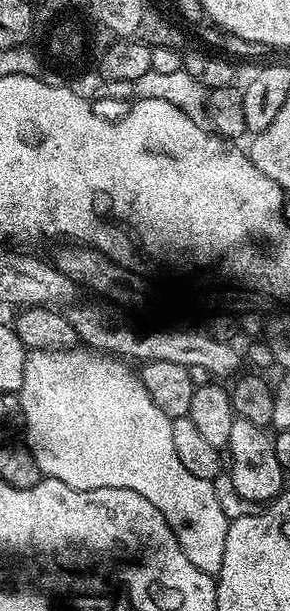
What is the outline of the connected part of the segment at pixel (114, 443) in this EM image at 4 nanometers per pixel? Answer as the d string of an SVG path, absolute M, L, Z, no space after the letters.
M74 347L71 349L61 350L41 350L32 349L27 354L27 362L23 368L23 382L18 391L19 402L23 408L23 423L25 426L25 443L33 451L33 459L37 459L37 467L41 467L44 477L52 477L53 479L61 479L61 483L69 483L69 487L74 489L100 489L101 487L121 487L129 491L137 491L137 495L145 495L145 499L149 499L149 503L153 503L153 507L157 507L157 511L161 511L161 515L165 515L165 523L169 523L169 527L173 531L173 535L177 539L177 543L181 543L181 551L185 551L185 555L189 555L189 563L193 563L193 567L197 567L201 571L212 575L218 575L221 571L221 563L227 559L227 530L229 528L229 521L227 522L227 513L223 510L223 505L219 502L219 493L214 488L216 487L212 482L205 479L197 479L197 475L189 475L189 471L181 464L181 459L177 459L177 450L173 448L173 427L171 426L172 418L165 415L165 411L161 411L161 407L157 407L157 403L153 403L153 399L149 399L149 391L145 391L145 387L139 382L138 372L133 368L130 369L126 360L120 359L115 355L108 355L102 351L96 351L90 347Z

